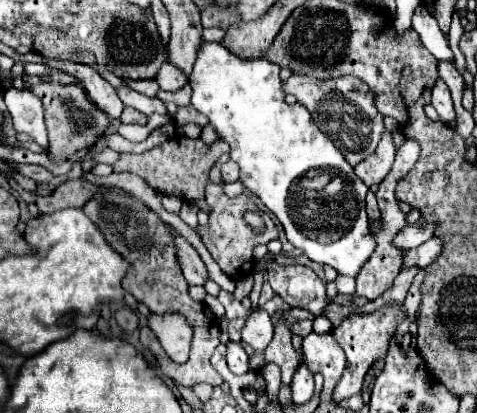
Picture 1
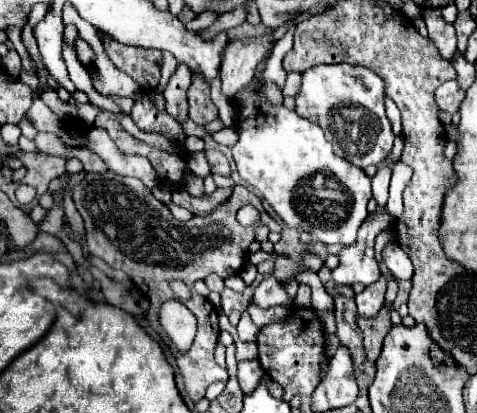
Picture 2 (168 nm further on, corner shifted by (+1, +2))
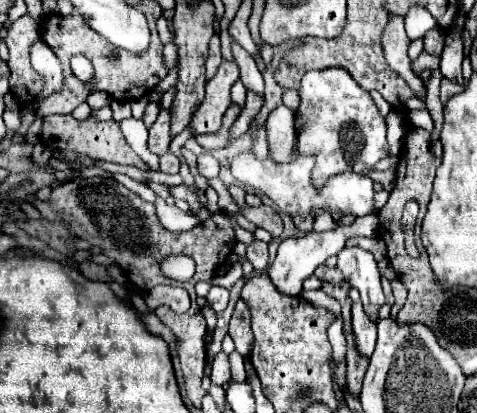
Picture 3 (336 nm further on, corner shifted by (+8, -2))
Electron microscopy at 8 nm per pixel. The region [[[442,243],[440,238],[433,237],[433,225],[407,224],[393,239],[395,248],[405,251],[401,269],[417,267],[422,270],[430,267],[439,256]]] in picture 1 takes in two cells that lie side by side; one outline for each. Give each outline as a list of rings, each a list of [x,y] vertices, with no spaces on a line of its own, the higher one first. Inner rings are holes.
[[[407,224],[398,231],[393,239],[393,245],[402,251],[410,250],[424,244],[431,237],[433,237],[433,225],[423,227],[417,224]]]
[[[431,237],[417,248],[405,250],[401,269],[417,267],[419,270],[430,267],[442,250],[442,240]]]

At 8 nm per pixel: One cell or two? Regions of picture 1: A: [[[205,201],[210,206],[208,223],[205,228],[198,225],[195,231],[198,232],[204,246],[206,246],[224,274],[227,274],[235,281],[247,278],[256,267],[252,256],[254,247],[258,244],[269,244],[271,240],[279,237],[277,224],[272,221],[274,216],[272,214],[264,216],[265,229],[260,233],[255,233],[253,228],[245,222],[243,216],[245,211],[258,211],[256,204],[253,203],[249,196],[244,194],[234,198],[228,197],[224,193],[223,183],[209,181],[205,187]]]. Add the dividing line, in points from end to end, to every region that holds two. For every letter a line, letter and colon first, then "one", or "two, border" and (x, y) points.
A: one

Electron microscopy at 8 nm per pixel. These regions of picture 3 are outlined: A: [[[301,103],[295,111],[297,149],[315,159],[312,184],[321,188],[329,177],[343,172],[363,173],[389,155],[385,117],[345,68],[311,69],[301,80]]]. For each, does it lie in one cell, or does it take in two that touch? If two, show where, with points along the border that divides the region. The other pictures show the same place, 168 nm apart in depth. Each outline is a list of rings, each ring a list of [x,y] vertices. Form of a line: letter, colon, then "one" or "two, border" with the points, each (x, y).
A: one

